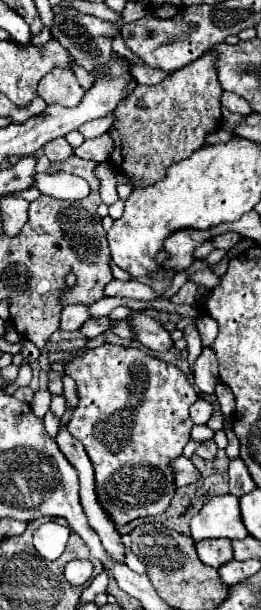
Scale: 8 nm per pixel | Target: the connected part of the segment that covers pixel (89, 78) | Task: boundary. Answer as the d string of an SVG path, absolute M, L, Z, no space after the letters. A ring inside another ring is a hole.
M73 65L73 71L81 87L84 89L84 91L87 91L94 82L94 77L92 74L88 73L84 68L77 65Z

